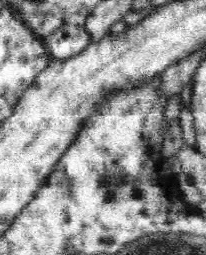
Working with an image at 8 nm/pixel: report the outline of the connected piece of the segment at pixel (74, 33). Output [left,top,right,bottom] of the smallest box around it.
[43,26,92,60]

